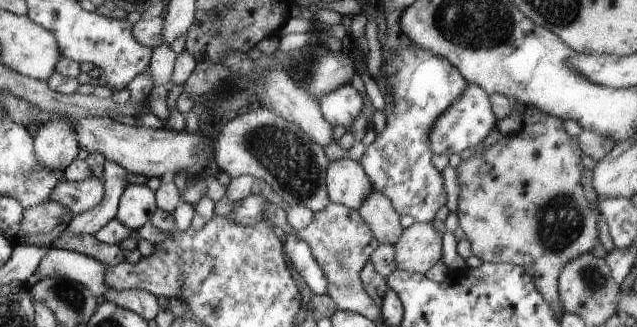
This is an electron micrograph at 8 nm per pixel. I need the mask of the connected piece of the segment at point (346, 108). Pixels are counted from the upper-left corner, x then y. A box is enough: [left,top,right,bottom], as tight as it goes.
[319,83,364,130]

